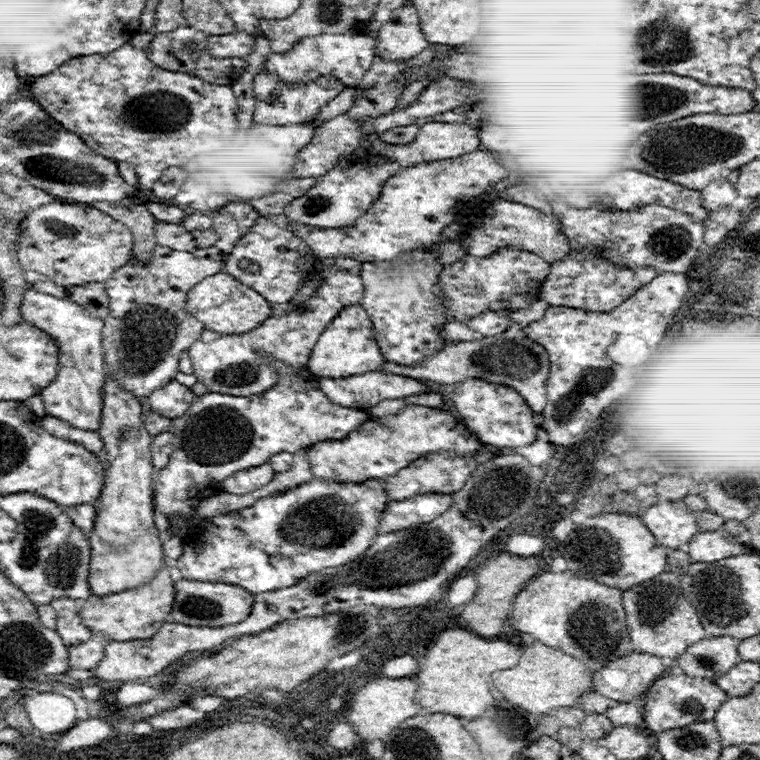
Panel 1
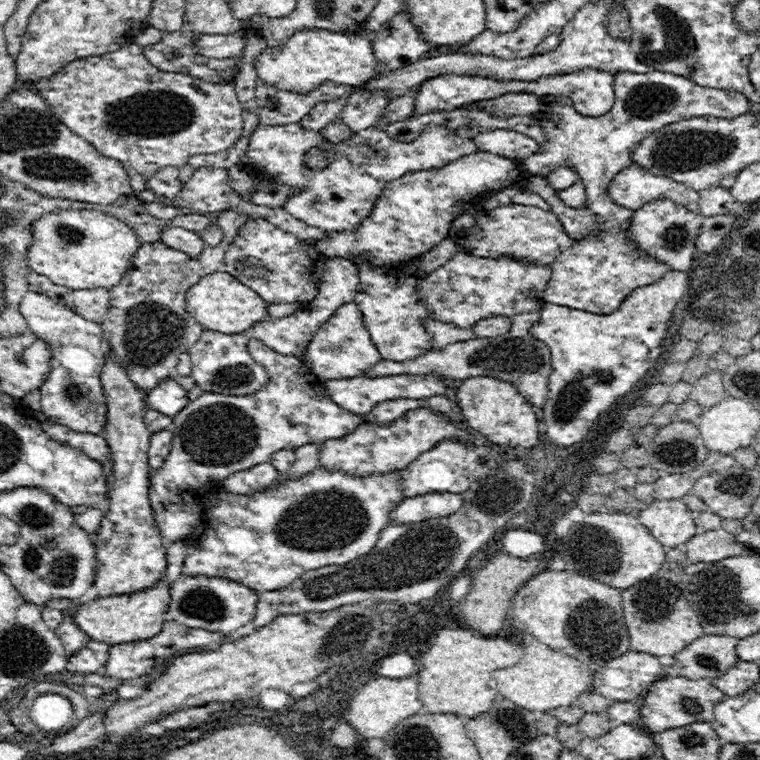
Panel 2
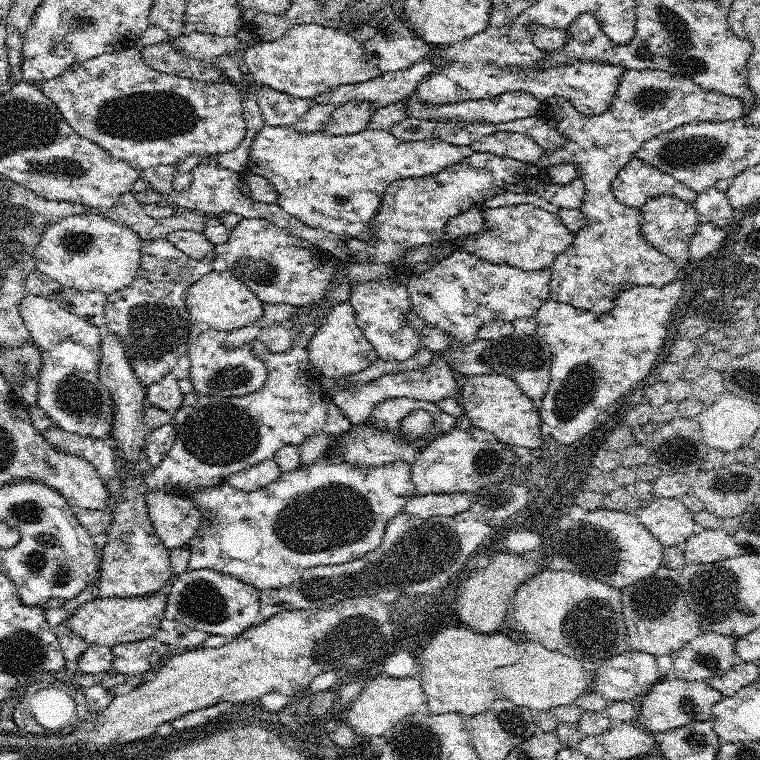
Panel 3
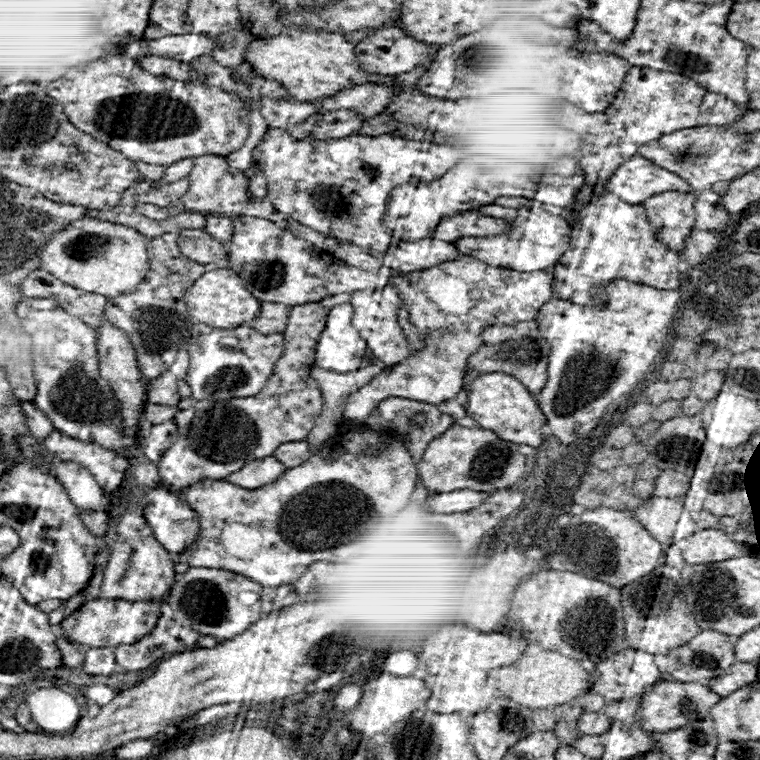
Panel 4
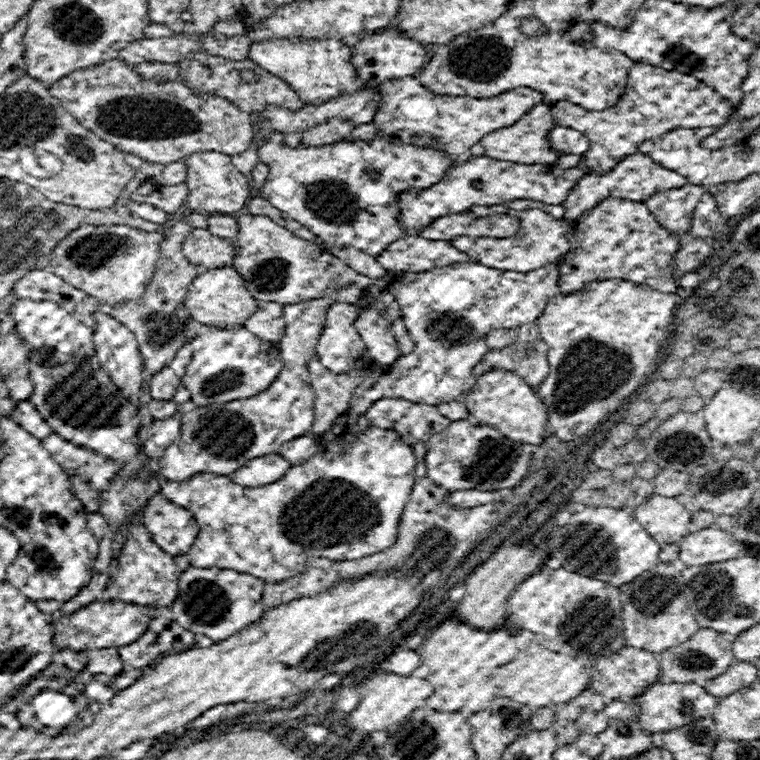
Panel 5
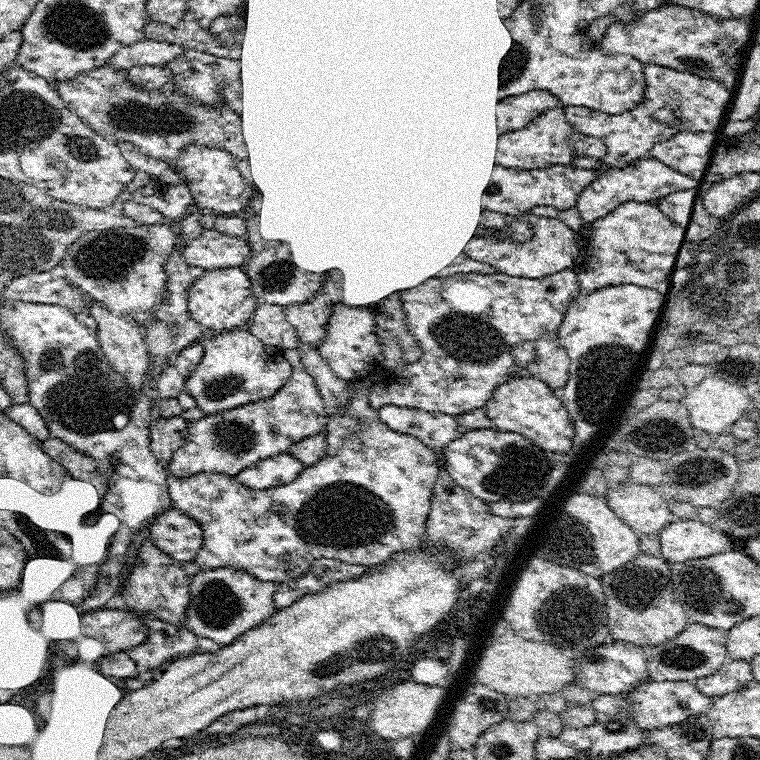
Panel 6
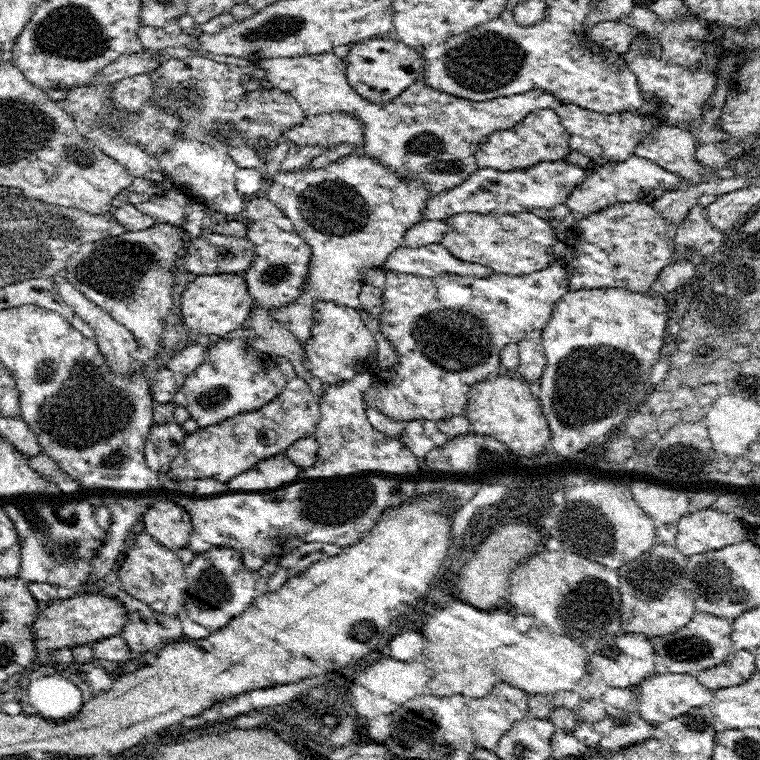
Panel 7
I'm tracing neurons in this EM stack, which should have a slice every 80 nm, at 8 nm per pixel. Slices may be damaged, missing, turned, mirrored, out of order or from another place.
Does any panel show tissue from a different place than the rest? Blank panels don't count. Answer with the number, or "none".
none

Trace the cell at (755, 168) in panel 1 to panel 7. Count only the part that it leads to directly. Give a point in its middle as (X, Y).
(731, 210)

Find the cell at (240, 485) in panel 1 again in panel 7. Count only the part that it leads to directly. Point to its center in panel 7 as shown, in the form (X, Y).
(277, 473)

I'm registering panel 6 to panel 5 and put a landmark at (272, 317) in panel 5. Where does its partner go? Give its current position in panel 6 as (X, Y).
(278, 319)

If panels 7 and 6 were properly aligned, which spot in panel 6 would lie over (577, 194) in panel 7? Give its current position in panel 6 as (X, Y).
(589, 194)

